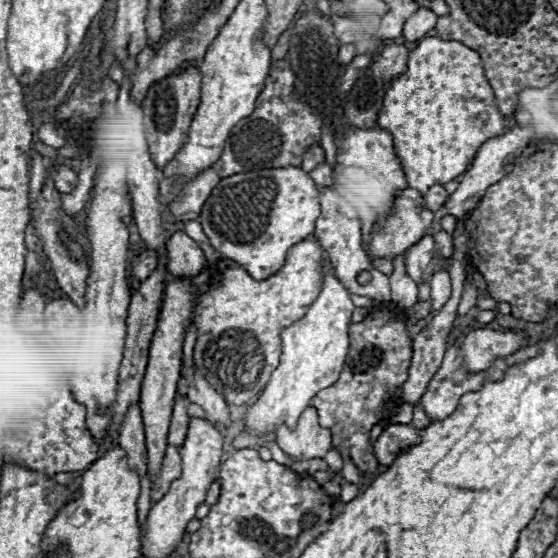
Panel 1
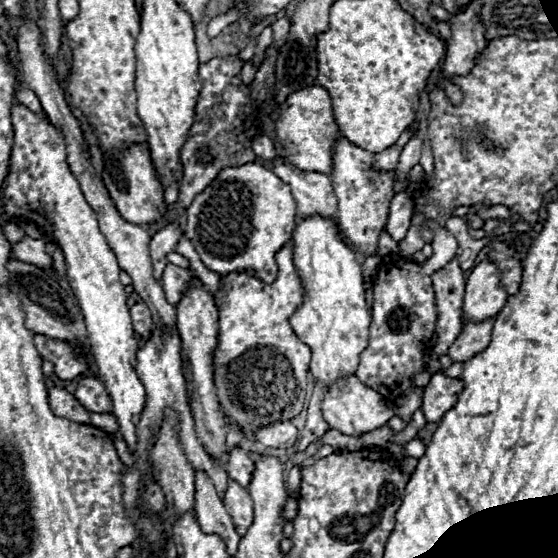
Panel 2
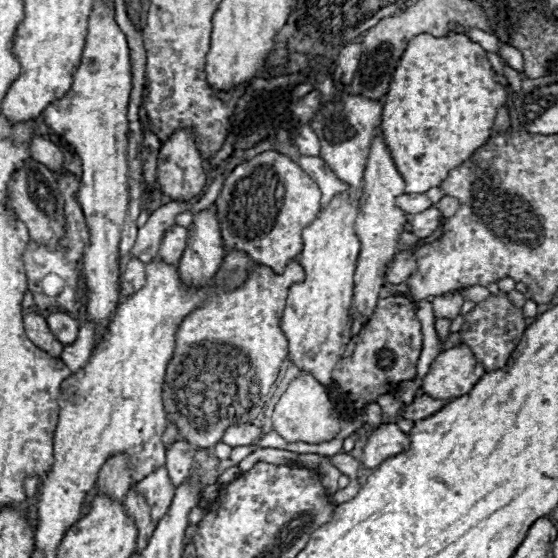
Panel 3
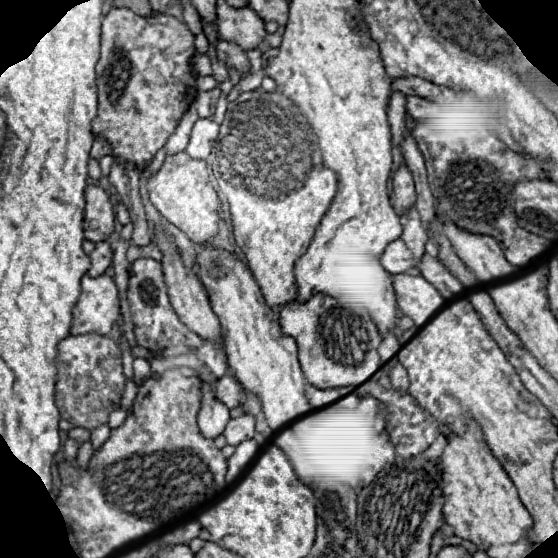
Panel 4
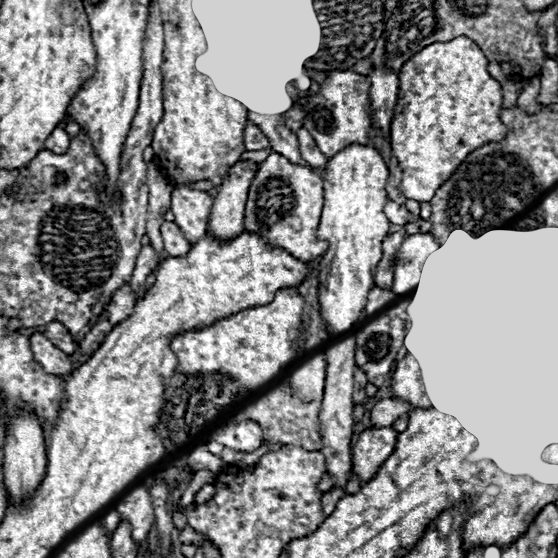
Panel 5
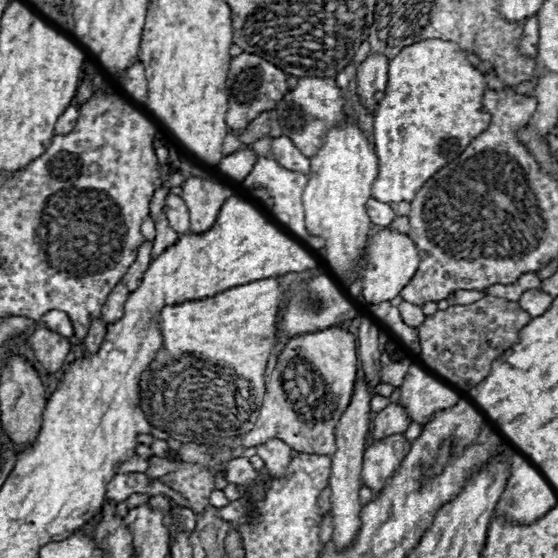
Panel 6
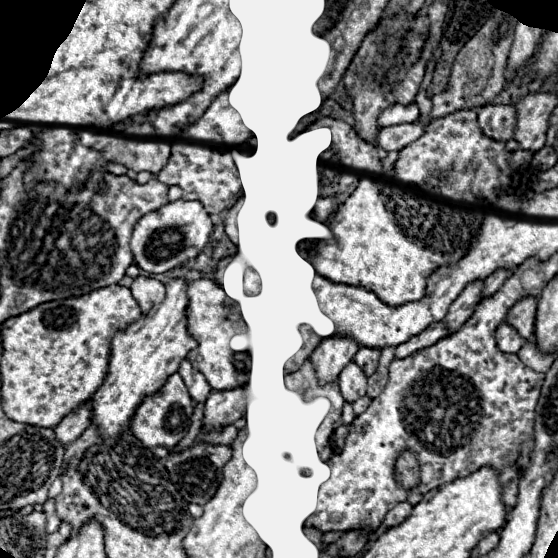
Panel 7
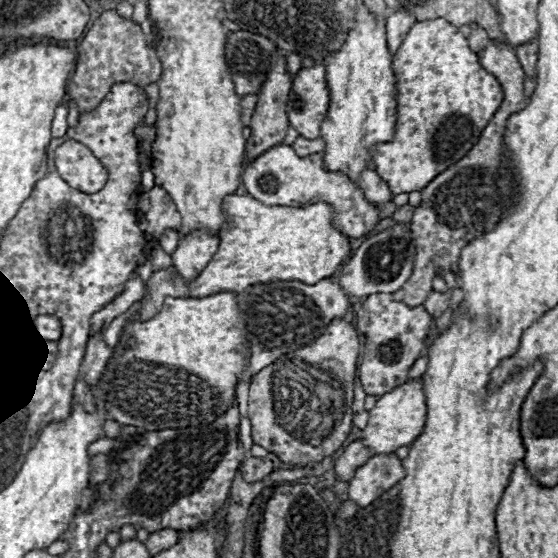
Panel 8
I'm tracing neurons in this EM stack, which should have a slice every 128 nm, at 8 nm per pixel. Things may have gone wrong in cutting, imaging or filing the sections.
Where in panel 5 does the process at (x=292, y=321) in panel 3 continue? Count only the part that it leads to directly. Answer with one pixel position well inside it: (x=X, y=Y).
(x=356, y=181)

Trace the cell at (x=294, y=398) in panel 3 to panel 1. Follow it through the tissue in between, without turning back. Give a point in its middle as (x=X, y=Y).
(x=309, y=441)

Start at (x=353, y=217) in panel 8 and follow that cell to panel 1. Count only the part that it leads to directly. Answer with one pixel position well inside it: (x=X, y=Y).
(x=254, y=218)

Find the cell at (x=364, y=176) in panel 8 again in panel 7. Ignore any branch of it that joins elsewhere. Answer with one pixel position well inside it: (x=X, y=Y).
(x=147, y=290)

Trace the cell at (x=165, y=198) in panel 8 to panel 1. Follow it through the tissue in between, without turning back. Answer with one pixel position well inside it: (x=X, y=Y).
(x=186, y=258)

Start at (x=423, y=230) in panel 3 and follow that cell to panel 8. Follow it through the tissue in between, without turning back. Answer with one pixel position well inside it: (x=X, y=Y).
(x=383, y=264)

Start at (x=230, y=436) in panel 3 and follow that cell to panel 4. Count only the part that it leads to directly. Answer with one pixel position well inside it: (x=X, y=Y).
(x=204, y=131)

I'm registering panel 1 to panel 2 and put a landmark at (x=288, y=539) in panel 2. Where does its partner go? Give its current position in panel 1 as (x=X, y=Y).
(x=199, y=527)

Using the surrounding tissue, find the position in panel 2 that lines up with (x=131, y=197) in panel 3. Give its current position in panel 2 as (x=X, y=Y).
(x=112, y=252)

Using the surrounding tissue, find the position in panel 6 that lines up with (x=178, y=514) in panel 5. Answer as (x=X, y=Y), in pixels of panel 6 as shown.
(x=195, y=520)

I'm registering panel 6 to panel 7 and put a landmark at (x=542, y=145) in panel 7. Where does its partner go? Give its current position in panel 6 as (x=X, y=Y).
(x=121, y=531)

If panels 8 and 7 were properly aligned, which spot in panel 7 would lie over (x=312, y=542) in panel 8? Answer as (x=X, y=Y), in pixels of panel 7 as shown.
(x=375, y=40)

